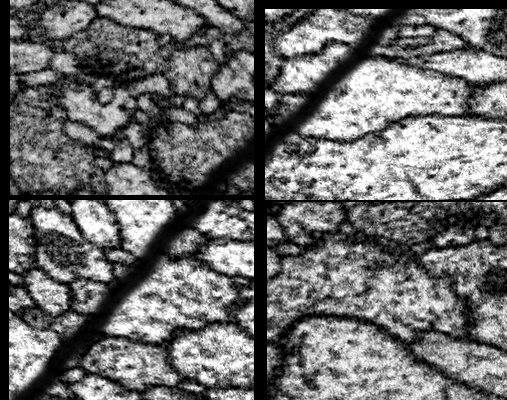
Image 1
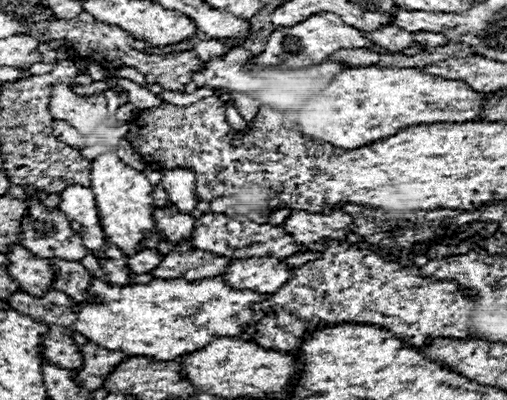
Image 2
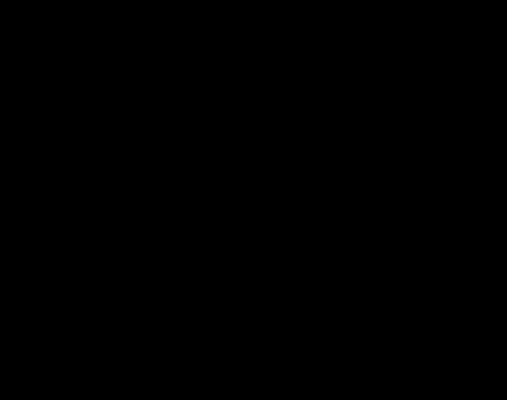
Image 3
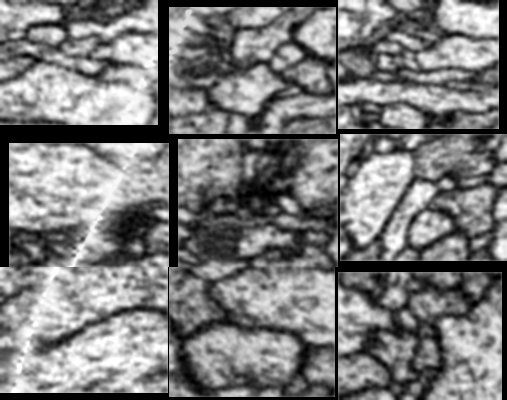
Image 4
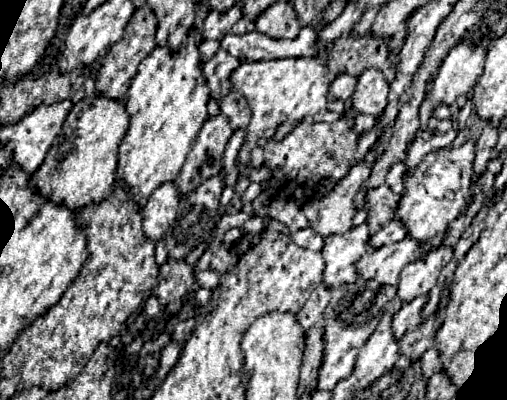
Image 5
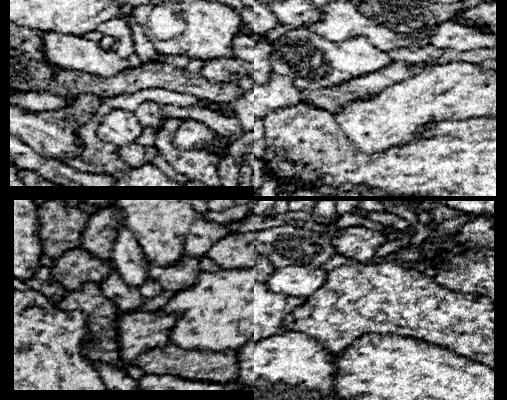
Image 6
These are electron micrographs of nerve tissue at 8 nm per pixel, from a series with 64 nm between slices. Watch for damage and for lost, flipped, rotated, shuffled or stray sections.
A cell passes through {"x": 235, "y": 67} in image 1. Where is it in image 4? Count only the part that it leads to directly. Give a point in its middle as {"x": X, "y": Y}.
{"x": 239, "y": 93}

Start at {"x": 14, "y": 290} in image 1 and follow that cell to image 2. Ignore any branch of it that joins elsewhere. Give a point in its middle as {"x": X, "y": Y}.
{"x": 0, "y": 284}

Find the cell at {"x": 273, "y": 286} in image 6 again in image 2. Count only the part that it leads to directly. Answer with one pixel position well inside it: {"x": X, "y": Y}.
{"x": 268, "y": 275}

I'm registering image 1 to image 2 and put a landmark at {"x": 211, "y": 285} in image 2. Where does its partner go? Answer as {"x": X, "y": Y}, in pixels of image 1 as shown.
{"x": 200, "y": 265}

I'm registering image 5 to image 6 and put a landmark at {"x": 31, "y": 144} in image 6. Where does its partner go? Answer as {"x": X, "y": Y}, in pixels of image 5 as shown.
{"x": 384, "y": 6}

